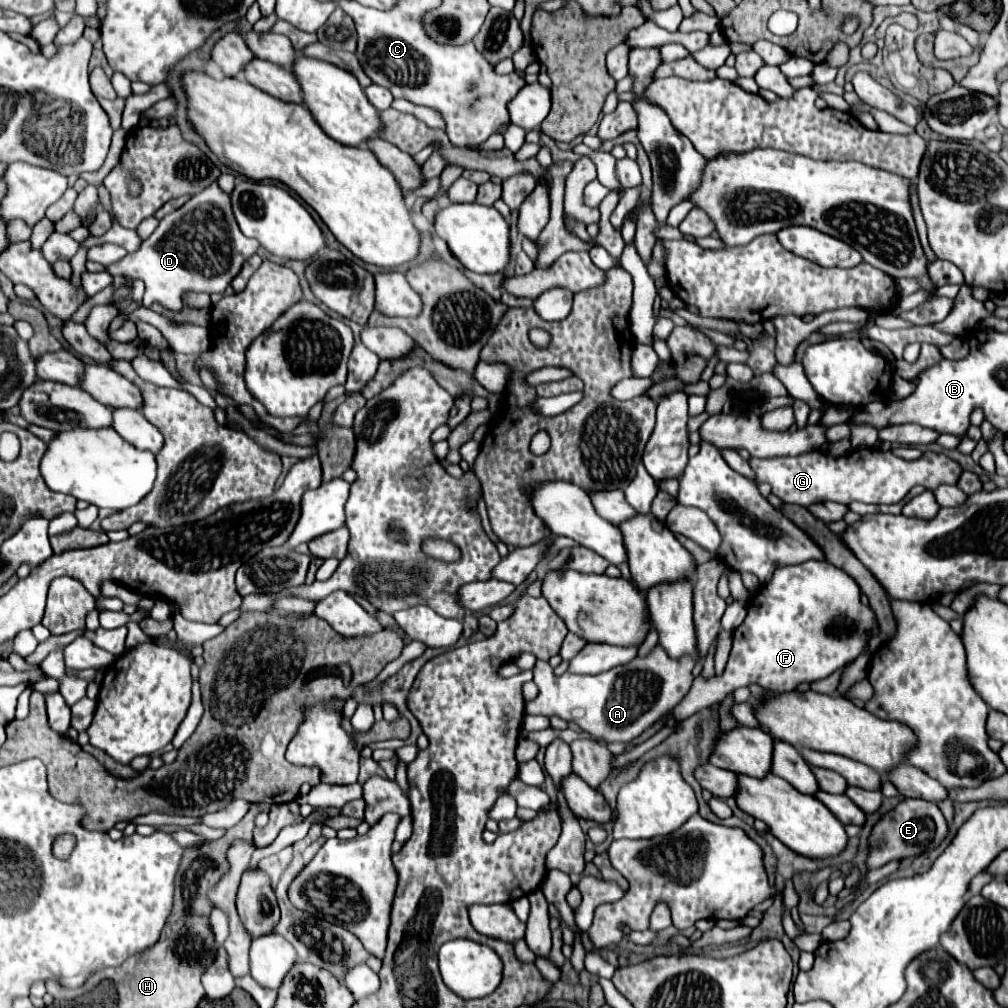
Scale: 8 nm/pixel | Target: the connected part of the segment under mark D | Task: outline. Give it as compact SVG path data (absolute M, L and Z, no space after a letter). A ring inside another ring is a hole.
M217 182L195 194L189 202L185 202L179 210L167 214L157 230L139 246L137 252L127 254L125 258L113 262L107 266L109 274L113 276L131 276L139 278L145 282L145 296L143 296L143 306L151 306L153 302L161 302L163 306L171 310L179 310L179 298L183 292L205 292L205 294L223 294L231 280L241 272L241 266L245 260L249 260L261 244L257 240L251 240L241 234L233 212L231 212L231 202L229 194L219 188Z

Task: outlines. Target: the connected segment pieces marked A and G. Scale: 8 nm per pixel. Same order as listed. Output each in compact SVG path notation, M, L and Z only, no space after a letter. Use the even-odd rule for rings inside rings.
M655 646L655 650L647 658L635 658L633 662L615 666L605 674L563 674L559 682L549 662L537 660L533 668L533 682L537 684L539 694L535 700L525 702L525 713L549 718L559 716L567 722L575 722L585 732L599 736L603 740L601 744L629 742L641 732L645 732L655 720L659 720L661 714L665 714L683 700L683 696L693 684L691 670L693 662L685 662L685 658L677 662L669 658L665 650L661 650L661 646Z
M879 448L853 450L851 456L827 456L821 450L805 452L799 456L779 456L779 458L749 458L749 466L755 472L755 484L771 484L773 494L787 504L811 506L817 502L841 502L849 504L853 500L865 504L897 504L913 486L925 486L935 490L937 484L955 484L963 472L957 462L945 454L925 452L919 460L903 460L891 450L883 452Z

